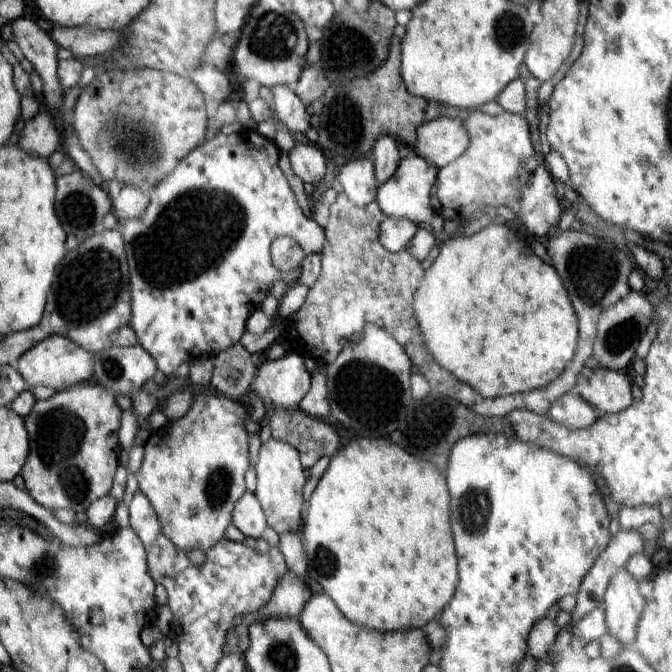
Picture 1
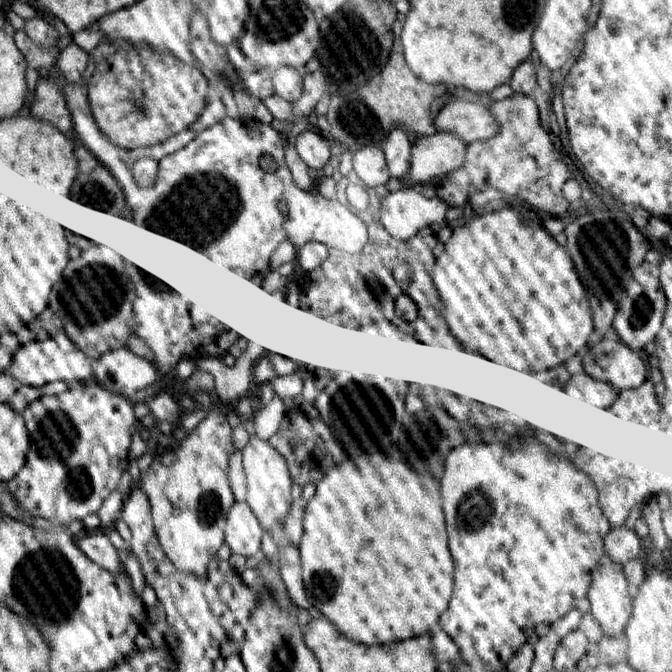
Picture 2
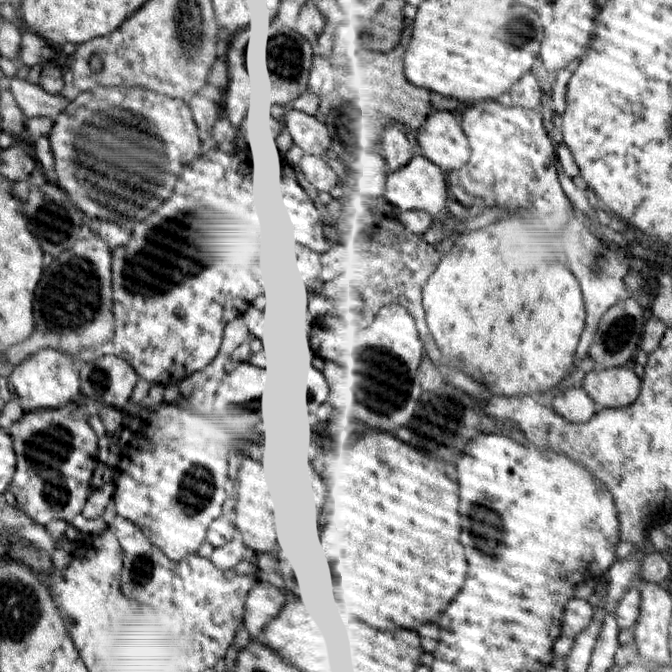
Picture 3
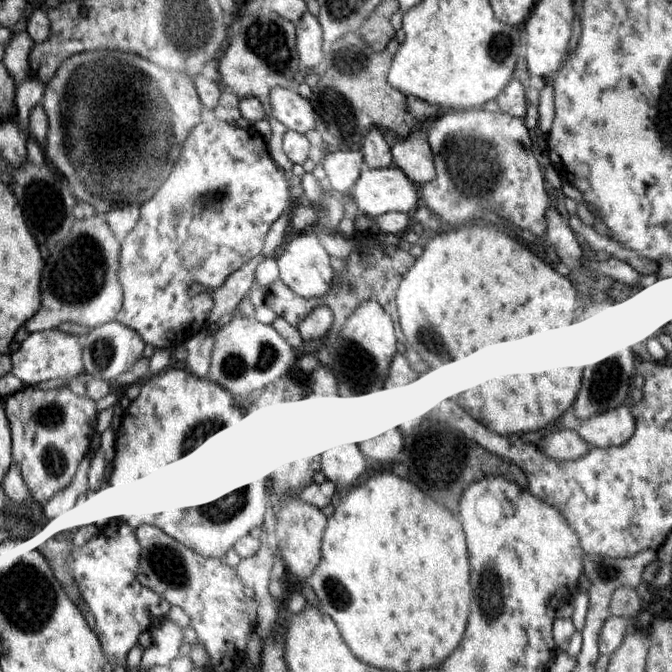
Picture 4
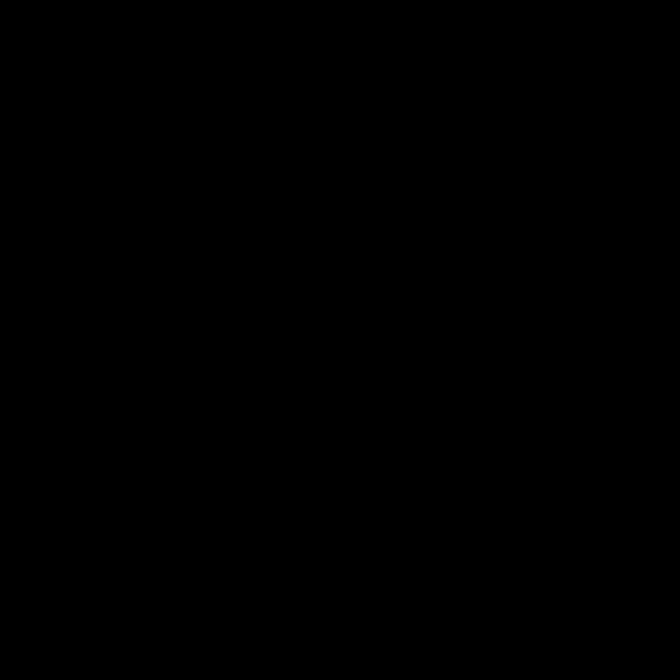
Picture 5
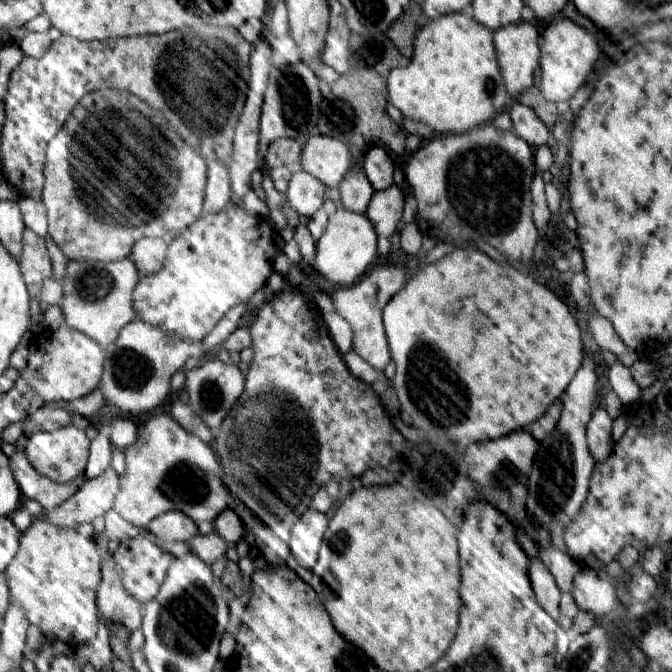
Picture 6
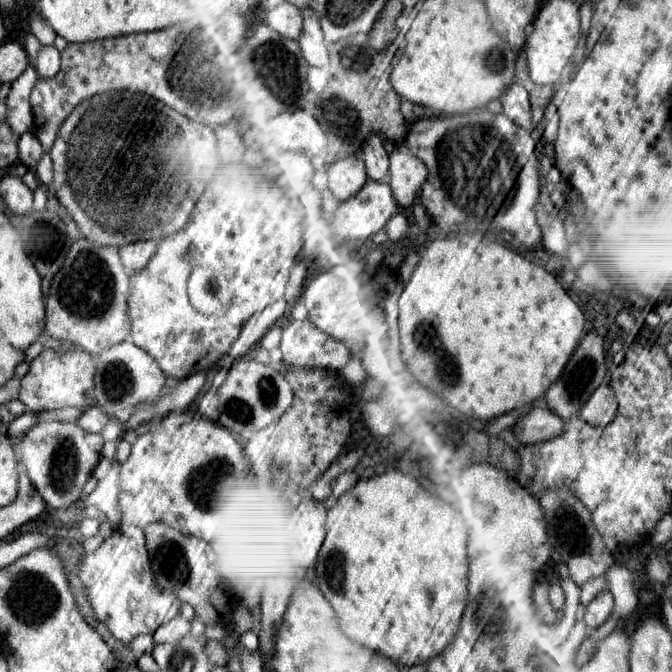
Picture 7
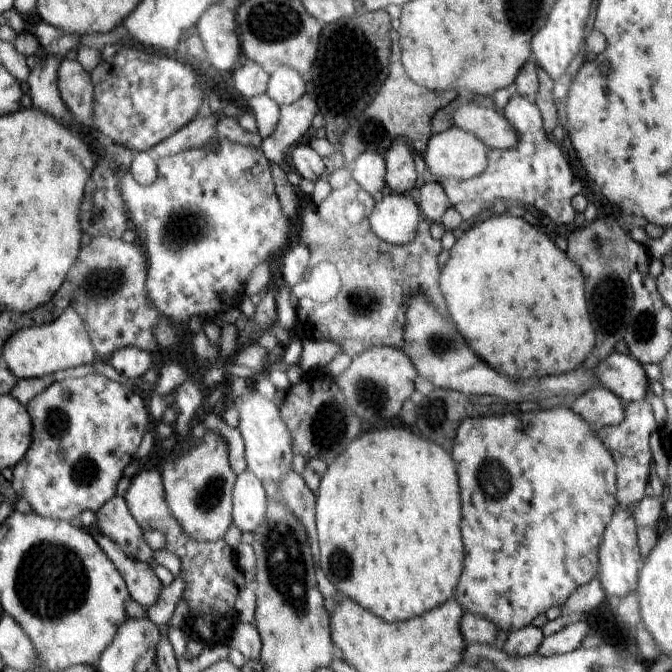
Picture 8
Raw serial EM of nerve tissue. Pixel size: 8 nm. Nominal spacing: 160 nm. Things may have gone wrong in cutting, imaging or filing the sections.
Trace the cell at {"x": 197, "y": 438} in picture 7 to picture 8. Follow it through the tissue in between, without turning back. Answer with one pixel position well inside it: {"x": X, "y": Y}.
{"x": 199, "y": 486}

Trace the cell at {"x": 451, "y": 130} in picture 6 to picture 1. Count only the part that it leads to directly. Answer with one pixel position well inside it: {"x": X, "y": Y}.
{"x": 462, "y": 47}

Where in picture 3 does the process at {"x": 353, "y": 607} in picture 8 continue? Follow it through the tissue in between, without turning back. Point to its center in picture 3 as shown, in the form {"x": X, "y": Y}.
{"x": 374, "y": 661}

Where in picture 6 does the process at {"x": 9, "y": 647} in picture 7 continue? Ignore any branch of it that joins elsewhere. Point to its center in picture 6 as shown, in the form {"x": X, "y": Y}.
{"x": 55, "y": 576}

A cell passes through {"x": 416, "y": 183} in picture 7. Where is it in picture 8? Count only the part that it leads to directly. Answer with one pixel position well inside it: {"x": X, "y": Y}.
{"x": 496, "y": 131}

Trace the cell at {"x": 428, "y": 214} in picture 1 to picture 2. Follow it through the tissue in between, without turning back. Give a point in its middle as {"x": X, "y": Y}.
{"x": 433, "y": 158}

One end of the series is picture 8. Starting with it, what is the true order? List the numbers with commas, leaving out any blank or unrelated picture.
8, 2, 1, 3, 4, 7, 6

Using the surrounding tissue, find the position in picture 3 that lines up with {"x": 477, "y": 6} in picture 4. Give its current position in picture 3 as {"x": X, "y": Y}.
{"x": 493, "y": 2}

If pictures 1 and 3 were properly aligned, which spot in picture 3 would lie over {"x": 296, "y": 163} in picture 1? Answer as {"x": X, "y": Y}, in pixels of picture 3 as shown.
{"x": 310, "y": 170}

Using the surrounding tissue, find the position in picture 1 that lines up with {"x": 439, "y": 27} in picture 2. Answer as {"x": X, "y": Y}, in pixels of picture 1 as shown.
{"x": 435, "y": 35}

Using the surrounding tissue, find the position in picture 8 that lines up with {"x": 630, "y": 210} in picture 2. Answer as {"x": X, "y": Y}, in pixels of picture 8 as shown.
{"x": 623, "y": 227}

